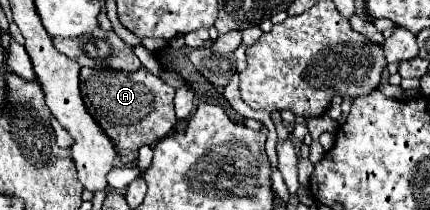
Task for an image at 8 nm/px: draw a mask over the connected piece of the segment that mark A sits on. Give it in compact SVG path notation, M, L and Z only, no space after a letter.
M83 67L81 95L89 113L113 139L125 165L137 161L137 149L141 145L155 145L159 139L167 137L177 123L173 109L173 87L157 75L151 75L145 67L135 73Z

